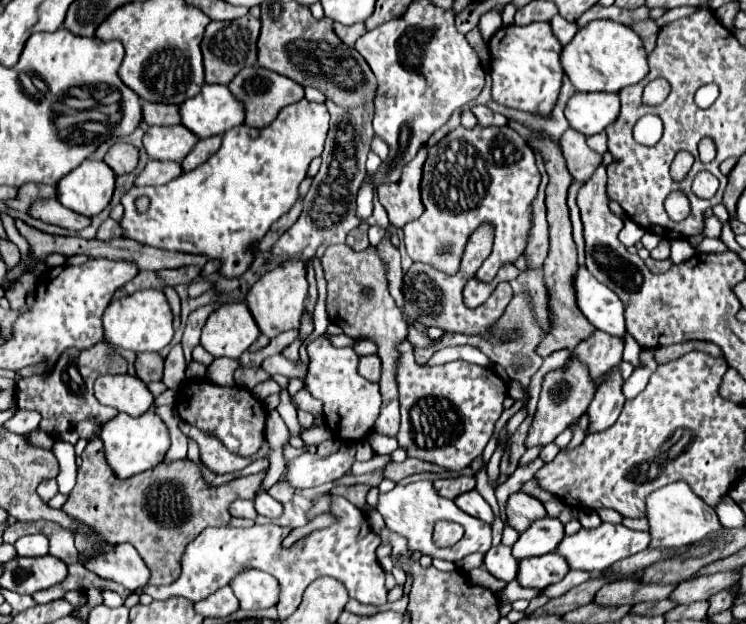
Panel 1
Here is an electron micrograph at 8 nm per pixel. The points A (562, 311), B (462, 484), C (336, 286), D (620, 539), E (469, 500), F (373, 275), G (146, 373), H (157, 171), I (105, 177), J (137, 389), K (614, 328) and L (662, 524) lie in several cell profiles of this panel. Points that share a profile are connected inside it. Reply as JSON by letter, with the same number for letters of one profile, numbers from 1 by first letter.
{"A":1,"B":2,"C":3,"D":4,"E":5,"F":3,"G":6,"H":7,"I":8,"J":9,"K":10,"L":11}

